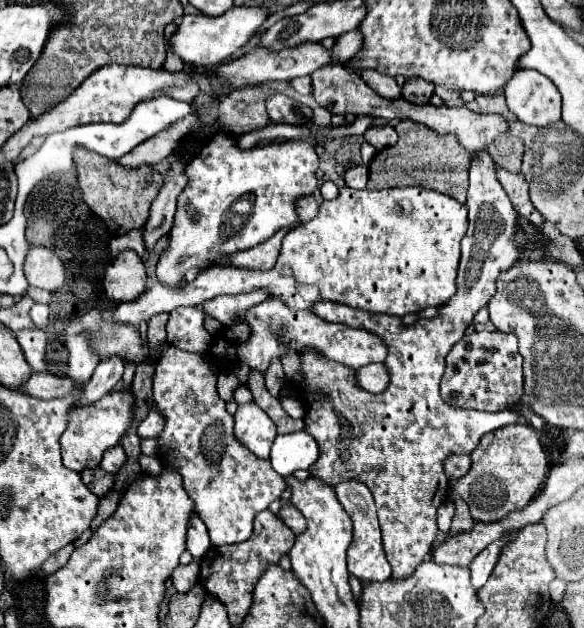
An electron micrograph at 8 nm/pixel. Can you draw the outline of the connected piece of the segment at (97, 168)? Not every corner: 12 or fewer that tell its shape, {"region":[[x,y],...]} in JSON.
{"region":[[75,152],[85,204],[115,236],[145,226],[163,184],[123,168]]}

